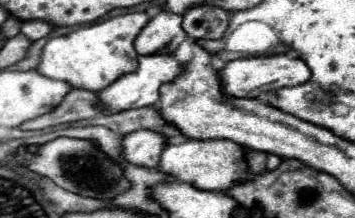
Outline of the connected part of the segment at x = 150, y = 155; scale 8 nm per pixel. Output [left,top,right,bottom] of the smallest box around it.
[121,130,165,170]

